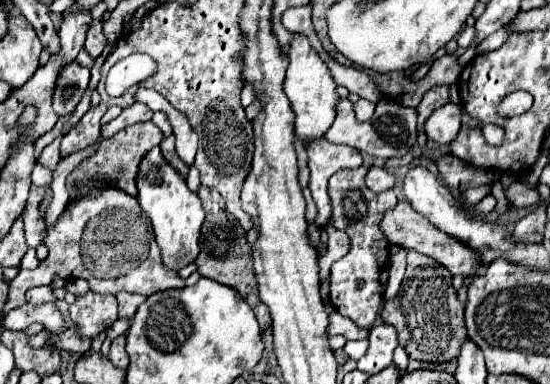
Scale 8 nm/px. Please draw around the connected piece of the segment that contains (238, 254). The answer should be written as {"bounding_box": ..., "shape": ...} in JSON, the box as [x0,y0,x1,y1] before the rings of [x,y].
{"bounding_box":[185,186,270,332],"shape":[[[200,186],[198,198],[202,200],[202,206],[206,210],[206,220],[204,220],[202,238],[200,238],[202,252],[196,260],[196,266],[198,266],[200,274],[197,271],[192,273],[185,279],[185,284],[186,286],[192,286],[197,283],[200,276],[204,276],[204,278],[210,278],[210,280],[216,280],[224,286],[234,288],[248,302],[248,306],[254,310],[254,314],[260,322],[260,330],[264,332],[270,326],[270,314],[268,314],[268,308],[258,298],[256,278],[254,278],[254,268],[252,268],[252,250],[250,250],[250,244],[246,242],[246,234],[240,228],[240,224],[236,222],[236,218],[226,212],[224,198],[218,194],[218,190]]]}

